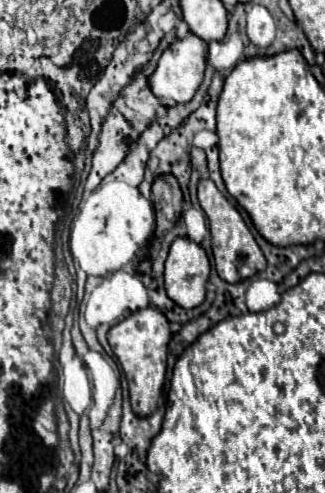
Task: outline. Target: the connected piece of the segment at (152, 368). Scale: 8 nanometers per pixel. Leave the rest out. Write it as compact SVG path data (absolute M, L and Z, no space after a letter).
M155 306L129 314L125 320L115 324L107 334L107 342L113 348L129 382L131 408L139 418L145 418L157 408L157 400L165 384L165 360L167 360L169 340L171 340L169 322L167 318L163 318L163 314L159 314L159 310L155 310Z

